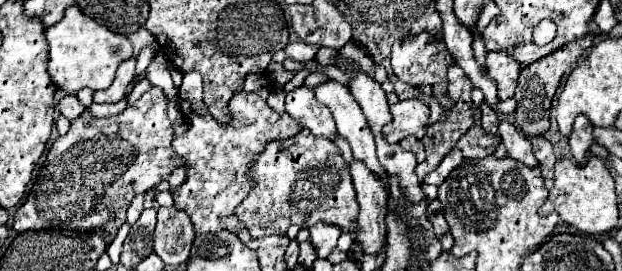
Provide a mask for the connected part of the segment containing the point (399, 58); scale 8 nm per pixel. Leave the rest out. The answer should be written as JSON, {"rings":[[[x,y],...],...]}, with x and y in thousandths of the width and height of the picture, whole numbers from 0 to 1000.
{"rings":[[[685,122],[672,129],[672,137],[650,137],[630,166],[630,262],[633,262],[633,277],[656,314],[695,314],[698,358],[717,402],[727,395],[727,373],[717,358],[717,255],[723,232],[730,232],[730,218],[717,188],[717,166]]]}

